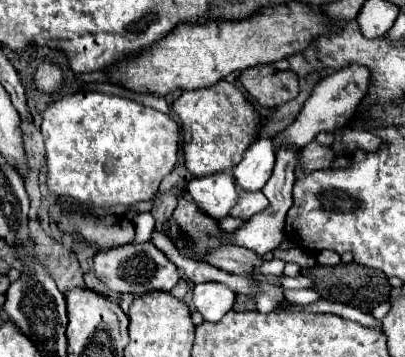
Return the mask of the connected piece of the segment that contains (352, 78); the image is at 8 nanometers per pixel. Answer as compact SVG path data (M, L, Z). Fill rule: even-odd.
M351 64L351 66L345 66L345 68L337 70L337 72L333 72L333 74L327 76L327 78L323 78L323 80L315 86L311 98L305 102L305 106L303 106L301 114L295 118L295 122L293 122L291 126L287 126L283 132L279 132L279 134L273 138L273 148L275 148L275 152L279 150L279 144L283 144L283 140L285 140L285 142L291 142L291 144L297 144L297 146L305 146L305 144L309 144L309 142L311 142L319 132L323 132L323 130L325 130L325 132L335 132L335 130L347 126L347 124L353 120L355 110L357 110L361 98L363 98L365 92L367 92L369 76L371 76L371 72L369 72L367 66Z

